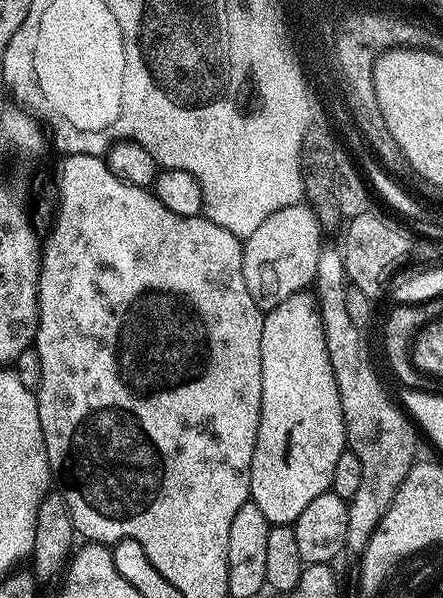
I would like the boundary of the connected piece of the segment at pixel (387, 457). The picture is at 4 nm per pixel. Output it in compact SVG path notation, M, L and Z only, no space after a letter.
M323 249L316 264L312 283L322 327L328 344L328 358L336 376L336 388L340 392L342 415L346 425L346 445L360 459L364 467L364 481L356 496L348 502L348 540L346 550L361 556L372 540L384 512L392 504L404 476L413 468L414 453L418 450L418 434L415 423L397 405L390 403L374 366L370 363L370 350L366 347L366 334L348 316L346 265L341 249Z

